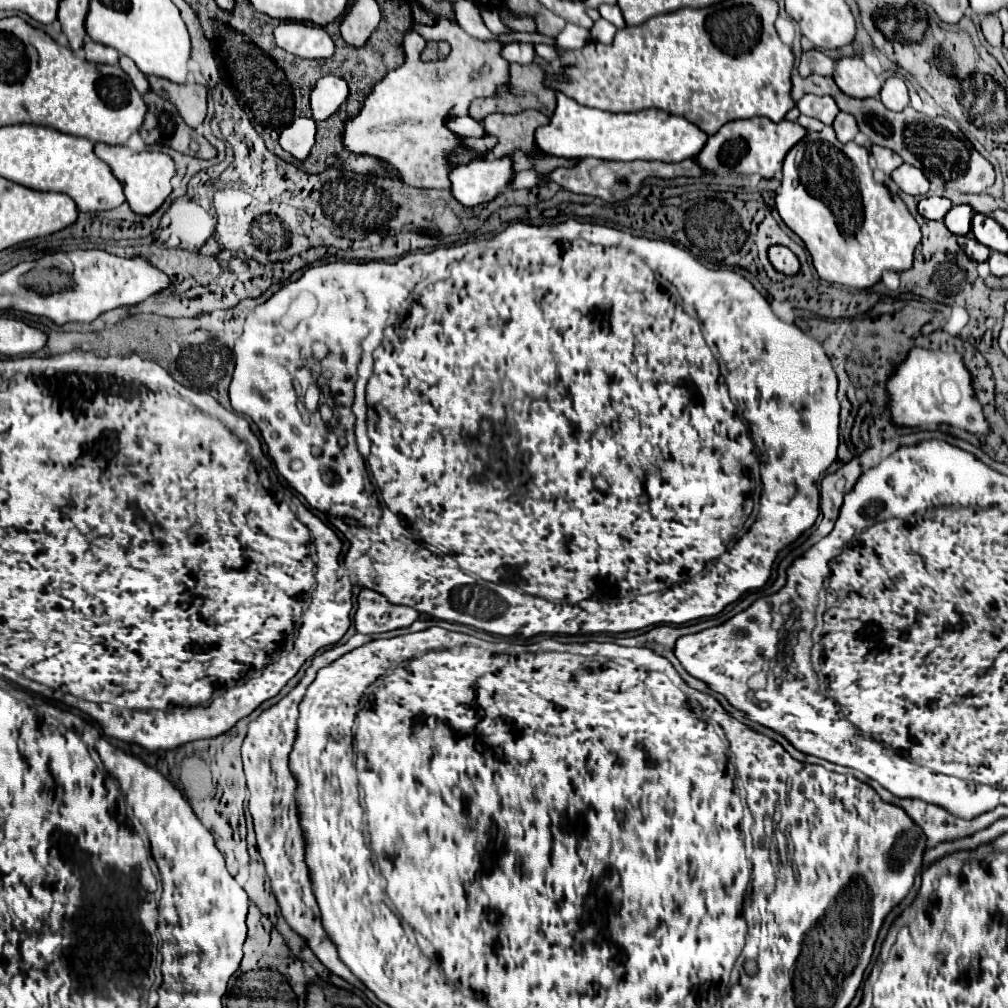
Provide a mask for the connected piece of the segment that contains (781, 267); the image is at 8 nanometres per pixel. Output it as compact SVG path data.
M771 246L769 248L769 262L781 274L797 274L799 272L797 256L789 248L785 248L785 246Z

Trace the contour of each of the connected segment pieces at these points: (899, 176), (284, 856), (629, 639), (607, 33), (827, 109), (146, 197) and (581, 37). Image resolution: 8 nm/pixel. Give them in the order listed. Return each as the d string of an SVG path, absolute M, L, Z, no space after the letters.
M901 164L897 170L891 172L891 178L895 180L895 184L905 192L905 194L925 194L929 190L929 182L923 176L923 172L915 166L909 164Z
M417 619L411 626L389 631L383 634L363 635L355 634L351 636L345 644L339 644L325 650L323 654L313 656L311 666L307 668L305 676L301 678L301 682L285 696L281 698L275 706L263 710L257 718L253 718L249 722L249 730L247 736L243 740L243 766L245 766L245 776L247 776L247 788L249 788L249 810L251 810L251 818L255 824L255 834L257 834L257 846L259 846L259 854L267 866L267 876L271 880L271 888L273 894L279 902L281 914L283 918L289 922L289 926L305 938L305 942L309 944L309 948L315 952L315 956L337 976L345 978L347 982L351 982L357 988L365 988L365 984L339 960L335 944L327 938L323 926L321 926L321 918L319 918L319 906L315 902L311 884L309 884L309 870L303 862L303 836L301 836L301 828L299 828L299 818L297 818L297 808L295 808L295 798L293 798L293 790L295 790L295 780L289 772L287 760L289 760L289 752L295 740L295 720L297 720L297 706L307 690L307 686L315 680L315 674L331 664L333 660L337 660L341 654L371 642L371 640L379 638L393 638L401 634L418 632L425 630L431 626L439 626L444 629L465 633L476 638L498 642L500 637L488 634L484 631L476 630L472 627L459 623L450 623L443 620L420 620Z
M699 622L699 624L691 624L691 626L655 626L647 632L641 632L637 636L609 636L609 634L577 634L572 636L560 635L560 641L563 643L570 642L587 642L587 640L595 640L595 642L615 642L621 646L647 646L651 650L655 650L657 654L663 654L673 666L675 670L681 674L681 678L691 684L691 674L685 672L685 668L679 664L679 660L673 654L675 648L675 640L683 634L691 634L691 632L699 632L703 628L707 628L707 622Z
M600 18L590 29L590 36L593 41L610 44L614 39L616 31L617 29L613 24L604 18Z
M805 94L805 96L799 100L797 106L799 106L801 114L811 116L811 118L817 118L817 120L821 120L823 124L831 124L833 118L835 118L837 112L839 112L837 102L833 102L833 98L829 98L829 96Z
M95 144L95 154L111 168L113 176L121 182L127 204L135 214L151 216L171 194L171 178L175 174L173 160L163 152L131 152L127 146Z
M567 24L563 32L557 36L557 46L565 50L577 50L585 46L587 42L589 42L589 30L581 26L573 26L573 24Z

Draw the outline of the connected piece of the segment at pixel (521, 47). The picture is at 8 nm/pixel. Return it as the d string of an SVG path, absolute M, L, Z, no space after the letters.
M509 44L501 50L501 58L505 58L509 64L529 64L533 60L535 52L531 44Z

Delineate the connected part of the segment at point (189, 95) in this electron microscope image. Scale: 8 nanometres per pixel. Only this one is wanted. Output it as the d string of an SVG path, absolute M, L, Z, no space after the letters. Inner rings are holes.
M157 76L147 78L151 84L151 90L173 102L185 120L187 126L197 128L207 114L207 88L201 84L173 84L171 80L163 80Z

